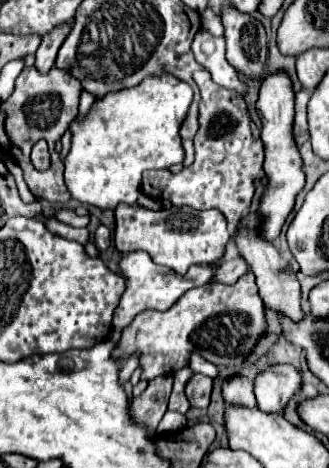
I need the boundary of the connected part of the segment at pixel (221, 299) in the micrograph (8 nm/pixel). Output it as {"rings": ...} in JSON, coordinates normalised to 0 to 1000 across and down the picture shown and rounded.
{"rings":[[[754,577],[711,611],[638,603],[632,611],[571,620],[517,662],[426,667],[401,692],[371,705],[340,761],[371,774],[401,756],[426,756],[432,812],[468,812],[474,803],[523,799],[571,782],[584,748],[657,782],[729,782],[802,701],[802,645],[784,632],[772,585]]]}

